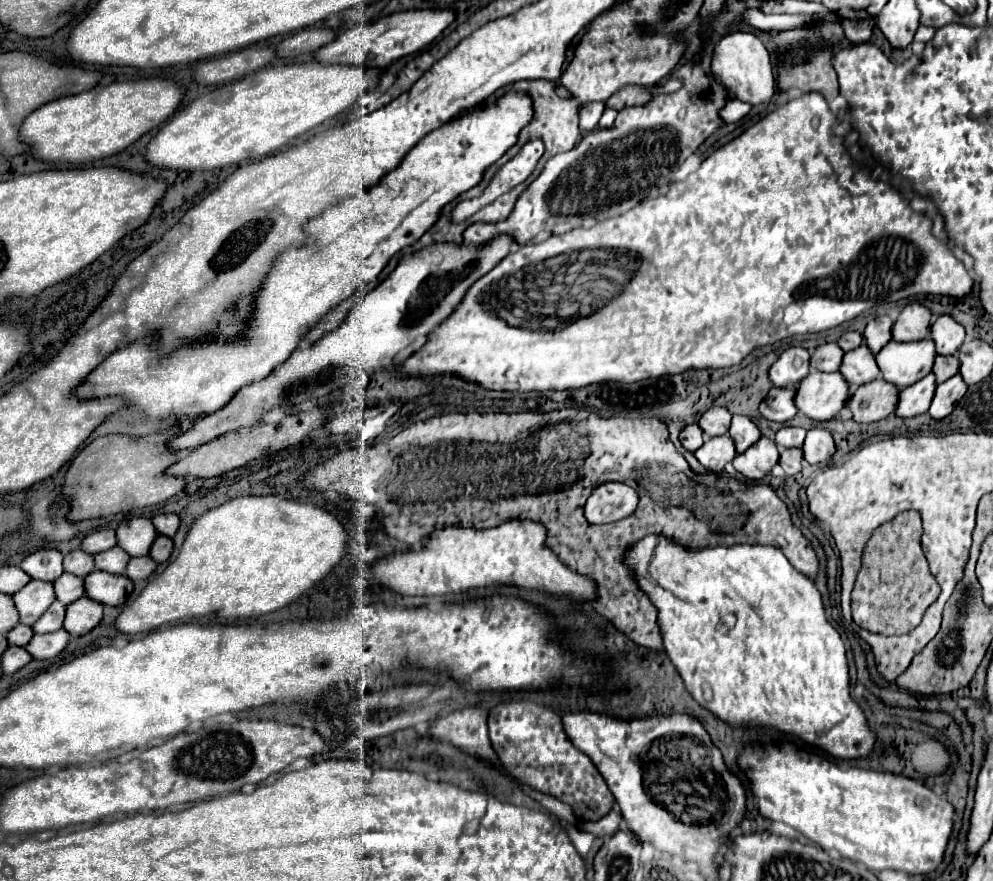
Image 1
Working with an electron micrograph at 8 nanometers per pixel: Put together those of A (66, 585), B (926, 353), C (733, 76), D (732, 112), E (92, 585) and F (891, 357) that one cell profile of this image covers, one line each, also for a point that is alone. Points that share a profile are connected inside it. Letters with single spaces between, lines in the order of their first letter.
A
B F
C
D
E

